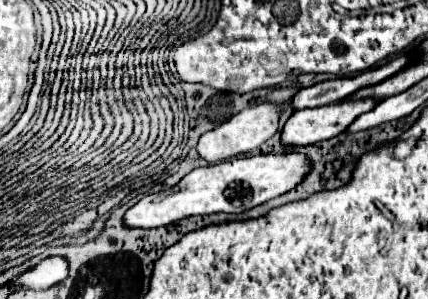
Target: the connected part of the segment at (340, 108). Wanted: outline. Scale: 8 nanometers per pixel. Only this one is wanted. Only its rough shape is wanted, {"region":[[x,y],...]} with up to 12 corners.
{"region":[[342,99],[296,111],[282,143],[312,145],[340,135],[382,99]]}

